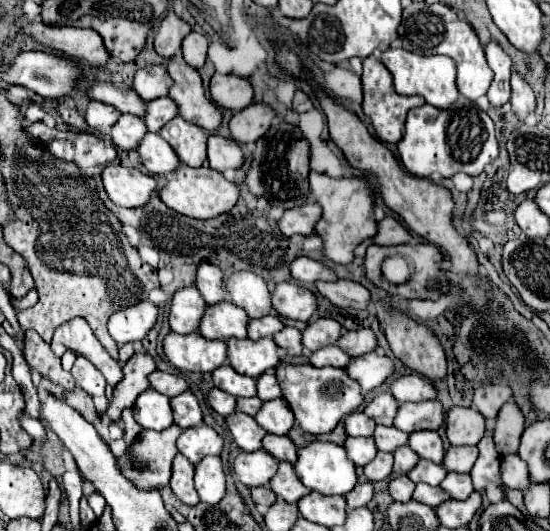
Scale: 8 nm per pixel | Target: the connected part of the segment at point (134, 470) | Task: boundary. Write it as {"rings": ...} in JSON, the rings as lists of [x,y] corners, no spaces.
{"rings":[[[171,425],[165,431],[141,431],[137,435],[137,439],[131,443],[131,447],[127,449],[125,455],[117,457],[117,465],[121,469],[121,473],[137,487],[137,489],[159,489],[169,485],[171,479],[171,461],[177,455],[177,447],[175,441],[181,435],[181,427]]]}

